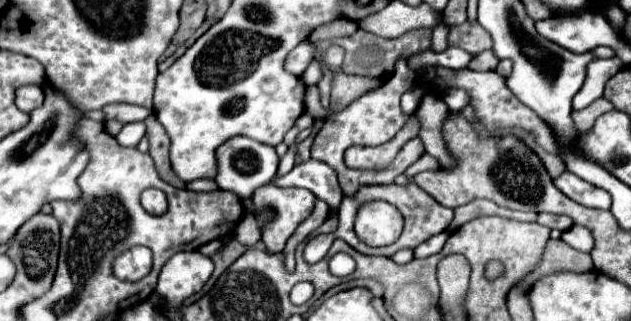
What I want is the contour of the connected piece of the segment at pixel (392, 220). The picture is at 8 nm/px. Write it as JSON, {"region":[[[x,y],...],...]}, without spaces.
{"region":[[[375,202],[359,208],[359,216],[355,220],[355,232],[359,240],[371,246],[387,246],[393,244],[403,228],[403,216],[391,204]]]}

